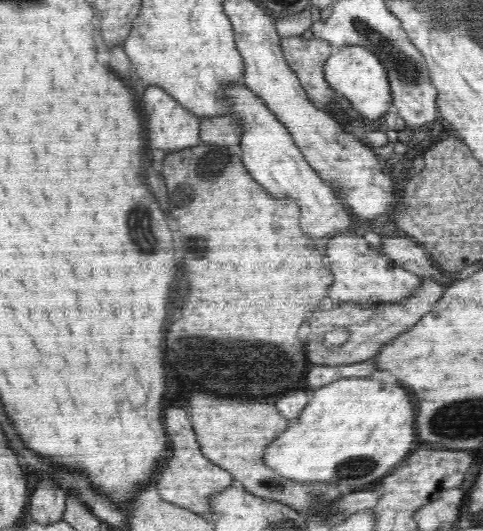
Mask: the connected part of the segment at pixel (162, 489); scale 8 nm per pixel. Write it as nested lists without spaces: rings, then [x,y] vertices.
[[[180,406],[166,408],[166,432],[170,432],[170,444],[174,446],[171,446],[170,468],[162,472],[162,480],[158,480],[158,484],[155,484],[159,494],[162,495],[162,500],[192,511],[196,515],[212,514],[212,503],[210,503],[212,498],[230,488],[235,478],[230,472],[208,460],[201,452],[201,445],[196,442],[197,434],[194,434],[190,416],[184,408]]]

